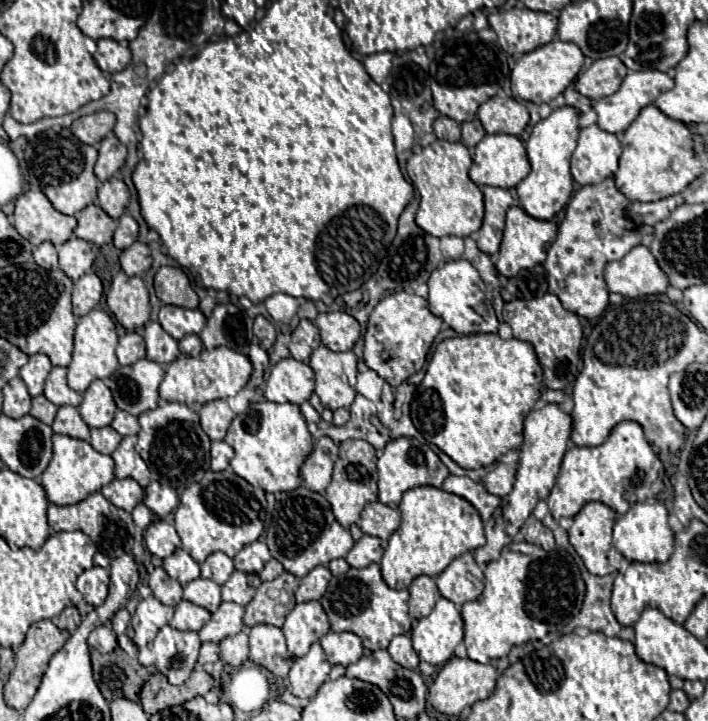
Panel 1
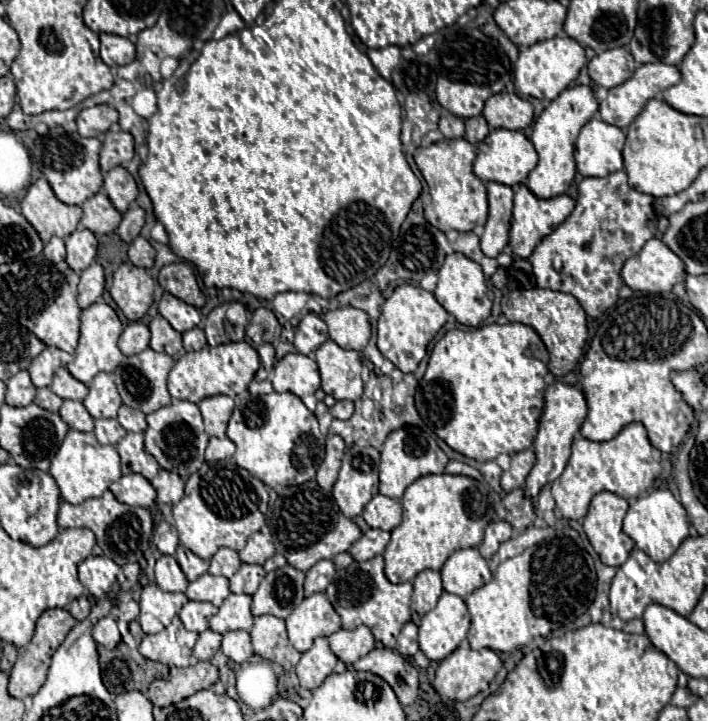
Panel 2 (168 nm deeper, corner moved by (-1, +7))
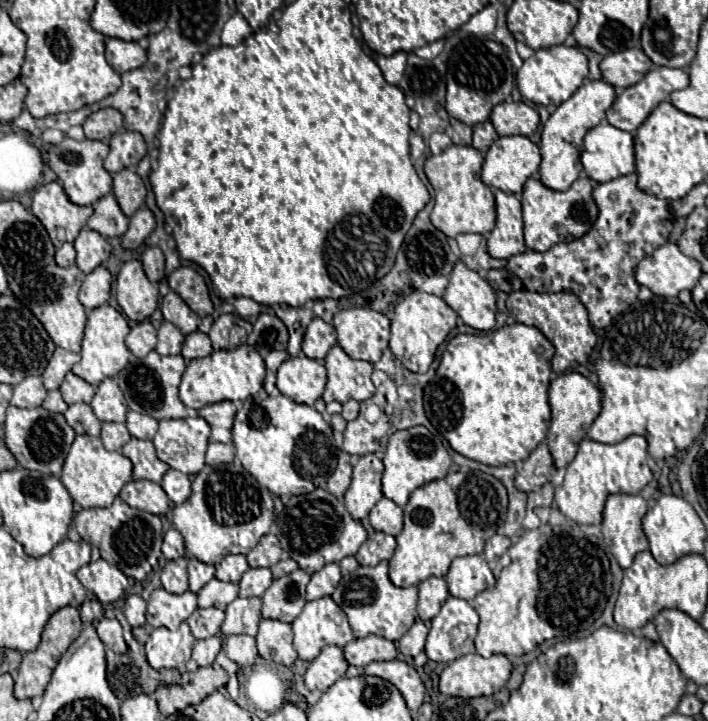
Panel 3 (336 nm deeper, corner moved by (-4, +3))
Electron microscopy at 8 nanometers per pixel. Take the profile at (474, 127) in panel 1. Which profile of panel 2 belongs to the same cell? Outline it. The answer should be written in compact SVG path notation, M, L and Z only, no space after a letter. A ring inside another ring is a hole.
M483 115L465 119L465 139L469 143L481 143L487 137L487 133L489 133L489 127Z

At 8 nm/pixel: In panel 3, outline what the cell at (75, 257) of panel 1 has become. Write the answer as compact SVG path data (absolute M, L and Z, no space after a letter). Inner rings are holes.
M82 229L74 241L76 247L76 265L82 273L90 273L94 267L104 265L110 257L110 243L106 237L92 229Z

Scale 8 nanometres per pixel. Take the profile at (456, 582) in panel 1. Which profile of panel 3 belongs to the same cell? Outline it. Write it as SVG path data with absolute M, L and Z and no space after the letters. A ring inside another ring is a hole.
M468 555L458 557L452 561L448 575L448 589L450 595L472 601L480 591L494 587L494 575L482 555Z

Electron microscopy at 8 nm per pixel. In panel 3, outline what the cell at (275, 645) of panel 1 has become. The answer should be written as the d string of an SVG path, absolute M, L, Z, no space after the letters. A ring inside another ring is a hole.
M262 619L256 635L260 657L290 667L296 661L296 649L292 645L292 627L290 623L276 619Z

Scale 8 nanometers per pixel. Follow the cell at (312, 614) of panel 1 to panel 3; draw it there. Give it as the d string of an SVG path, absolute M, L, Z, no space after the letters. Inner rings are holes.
M332 597L306 601L302 613L292 623L292 629L294 647L304 661L316 659L324 645L344 647L356 639L346 613L332 601Z

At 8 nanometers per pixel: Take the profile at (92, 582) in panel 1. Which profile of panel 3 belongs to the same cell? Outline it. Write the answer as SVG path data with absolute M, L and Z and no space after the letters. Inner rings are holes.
M104 559L84 565L82 569L78 569L76 577L90 593L98 597L100 603L118 601L128 587L126 575L116 565L110 565Z

